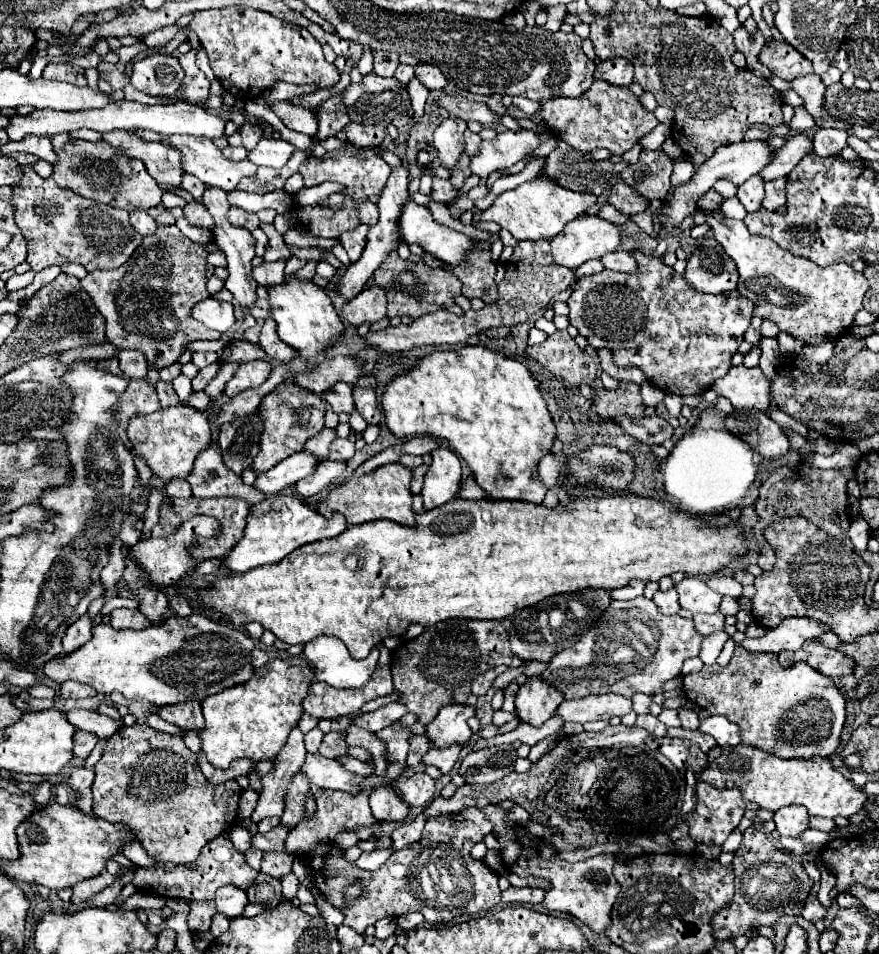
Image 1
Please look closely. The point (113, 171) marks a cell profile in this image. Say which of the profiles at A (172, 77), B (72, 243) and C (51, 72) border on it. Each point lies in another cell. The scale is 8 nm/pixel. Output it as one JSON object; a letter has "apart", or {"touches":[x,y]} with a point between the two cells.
{"A":"apart","B":{"touches":[87,197]},"C":"apart"}

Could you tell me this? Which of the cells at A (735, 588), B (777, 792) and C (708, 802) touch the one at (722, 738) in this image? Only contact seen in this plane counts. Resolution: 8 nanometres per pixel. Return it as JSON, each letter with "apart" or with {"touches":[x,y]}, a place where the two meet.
{"A":"apart","B":{"touches":[729,745]},"C":"apart"}

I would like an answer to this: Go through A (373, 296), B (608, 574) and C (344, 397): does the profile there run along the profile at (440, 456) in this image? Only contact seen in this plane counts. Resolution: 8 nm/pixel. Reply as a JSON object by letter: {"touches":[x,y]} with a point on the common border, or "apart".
{"A":"apart","B":{"touches":[442,505]},"C":"apart"}

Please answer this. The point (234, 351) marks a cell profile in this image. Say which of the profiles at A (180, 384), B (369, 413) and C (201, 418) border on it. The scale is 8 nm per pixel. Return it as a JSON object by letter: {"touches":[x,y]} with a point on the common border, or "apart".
{"A":"apart","B":"apart","C":"apart"}

